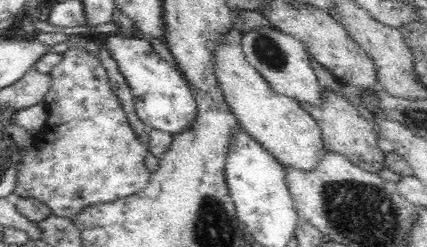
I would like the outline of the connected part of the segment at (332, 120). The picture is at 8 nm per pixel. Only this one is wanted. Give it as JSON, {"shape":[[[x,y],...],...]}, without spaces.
{"shape":[[[324,89],[324,102],[320,106],[305,105],[305,103],[300,106],[317,121],[326,150],[342,154],[355,166],[366,171],[376,173],[385,167],[385,153],[377,145],[379,134],[373,124],[361,117],[356,108],[341,93]]]}

